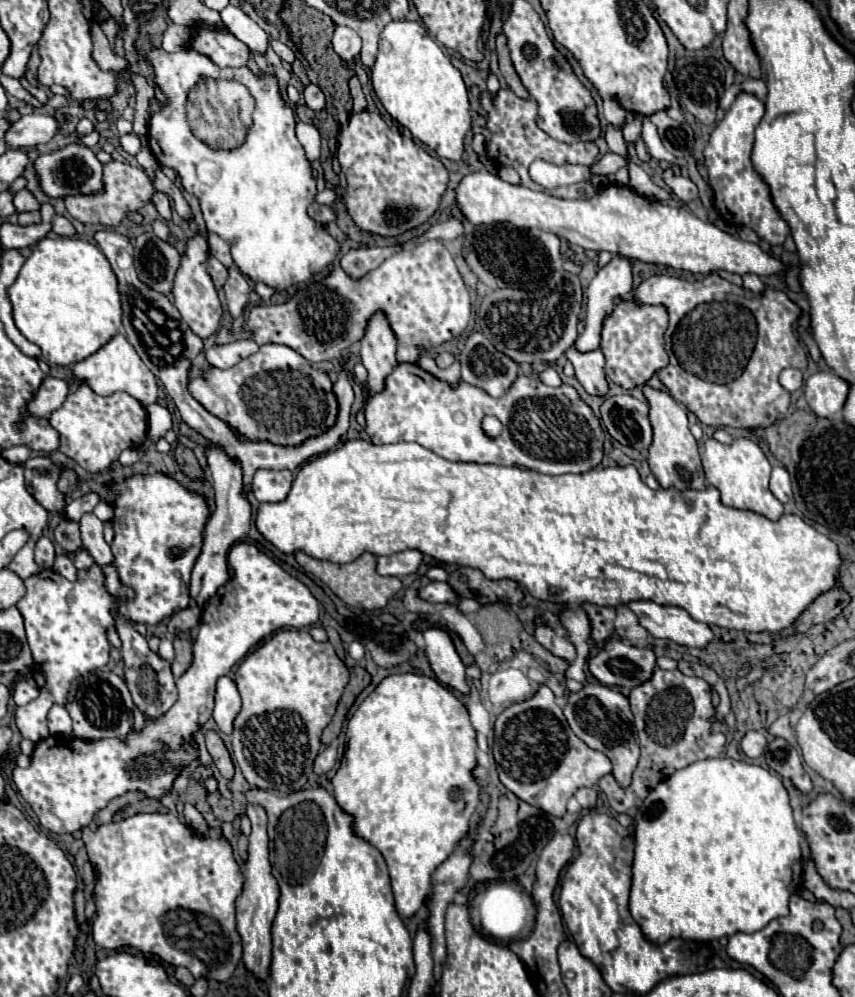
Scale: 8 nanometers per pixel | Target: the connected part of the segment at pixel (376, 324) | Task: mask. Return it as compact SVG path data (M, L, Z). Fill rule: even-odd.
M382 312L374 314L368 322L366 334L360 342L362 364L368 370L368 390L382 392L384 380L390 376L396 362L396 336Z

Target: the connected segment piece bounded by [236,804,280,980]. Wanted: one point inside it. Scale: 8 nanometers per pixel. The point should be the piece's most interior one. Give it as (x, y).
(255, 910)

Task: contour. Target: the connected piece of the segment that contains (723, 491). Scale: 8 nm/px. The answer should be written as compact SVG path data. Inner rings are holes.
M710 438L704 442L702 466L704 466L708 484L712 484L714 488L720 490L722 504L726 504L730 508L740 508L740 510L750 510L750 512L762 514L774 522L784 514L782 504L774 498L774 494L768 488L772 466L754 440L736 438L732 446L724 446L718 440Z

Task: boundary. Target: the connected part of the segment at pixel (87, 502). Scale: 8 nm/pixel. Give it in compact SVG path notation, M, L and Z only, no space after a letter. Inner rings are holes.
M92 492L92 494L84 494L84 496L76 498L76 500L72 500L70 504L66 504L66 508L64 508L64 518L70 520L70 522L78 522L80 516L86 514L86 512L92 512L98 502L100 502L98 494L94 494L94 492Z

